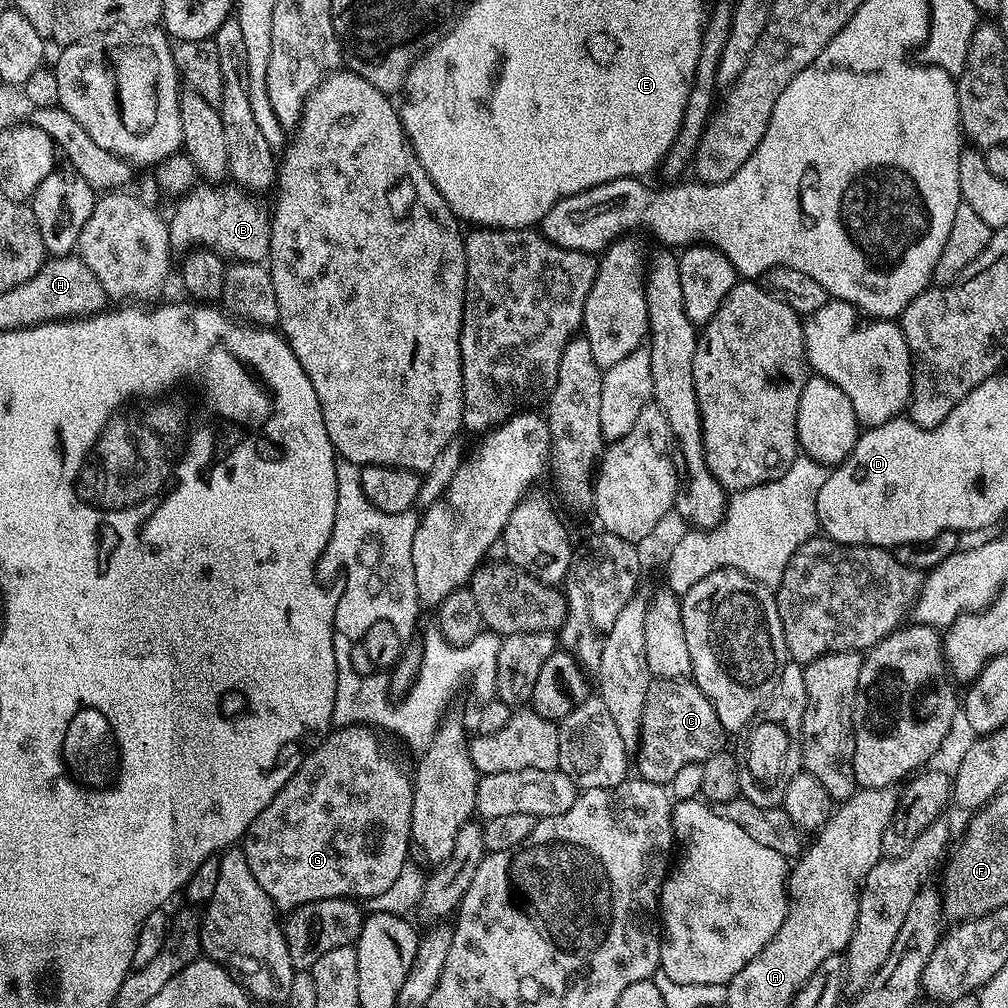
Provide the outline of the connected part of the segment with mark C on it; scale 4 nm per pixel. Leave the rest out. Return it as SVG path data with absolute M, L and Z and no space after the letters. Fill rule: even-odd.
M653 679L648 685L646 694L646 706L642 710L642 722L640 723L640 743L634 749L634 768L638 771L639 779L649 780L655 784L671 785L674 774L682 770L687 764L703 764L706 758L710 758L715 752L725 747L726 733L724 727L718 722L718 714L714 706L702 694L702 690L691 679L678 680Z

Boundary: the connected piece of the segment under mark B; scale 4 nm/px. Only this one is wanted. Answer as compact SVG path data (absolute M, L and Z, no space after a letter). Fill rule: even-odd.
M232 182L197 183L192 191L185 192L183 196L175 201L176 209L173 210L172 216L170 215L170 219L168 220L170 246L180 254L198 248L208 248L232 262L261 263L267 257L270 250L272 221L269 209L264 209L256 200L259 199L253 193L236 187Z

